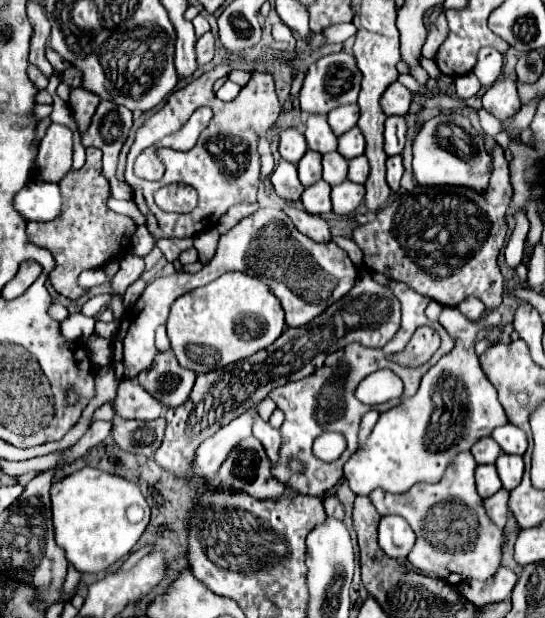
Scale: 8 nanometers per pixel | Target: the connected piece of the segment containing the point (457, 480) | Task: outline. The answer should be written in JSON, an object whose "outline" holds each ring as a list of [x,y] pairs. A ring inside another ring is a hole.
{"outline":[[[462,452],[448,464],[444,476],[436,484],[418,482],[408,492],[390,494],[384,490],[370,492],[370,500],[380,512],[402,516],[416,532],[416,544],[408,554],[408,560],[422,574],[434,574],[448,584],[464,580],[486,580],[500,566],[500,540],[502,530],[490,522],[482,506],[482,498],[474,486],[476,460],[470,452]],[[470,542],[470,544],[468,544]]]}

